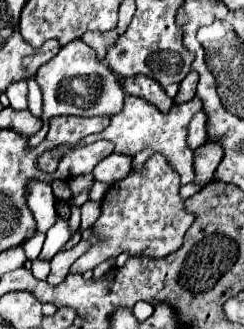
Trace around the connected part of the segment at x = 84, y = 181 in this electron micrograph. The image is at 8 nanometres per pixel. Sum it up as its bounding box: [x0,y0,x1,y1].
[68,173,95,196]

